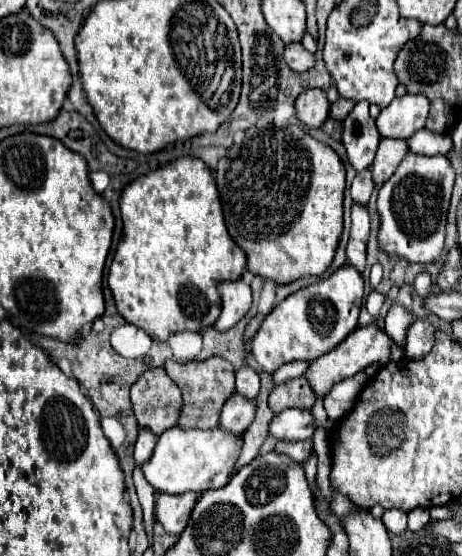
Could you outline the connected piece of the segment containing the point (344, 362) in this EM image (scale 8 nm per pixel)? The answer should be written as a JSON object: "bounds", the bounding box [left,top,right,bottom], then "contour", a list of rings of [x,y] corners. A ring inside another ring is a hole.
{"bounds":[306,325,392,397],"contour":[[[360,325],[356,327],[356,331],[352,331],[352,335],[348,335],[348,339],[344,339],[344,343],[340,343],[340,347],[332,349],[328,355],[314,359],[306,371],[306,379],[312,385],[316,397],[324,397],[334,387],[334,383],[356,375],[370,363],[380,363],[380,365],[390,363],[390,355],[392,355],[390,349],[392,349],[392,341],[384,329],[380,329],[378,325]]]}

